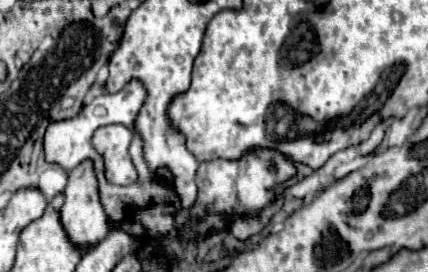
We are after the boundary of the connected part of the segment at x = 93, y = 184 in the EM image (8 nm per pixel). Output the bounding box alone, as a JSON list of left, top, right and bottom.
[62,159,108,247]

